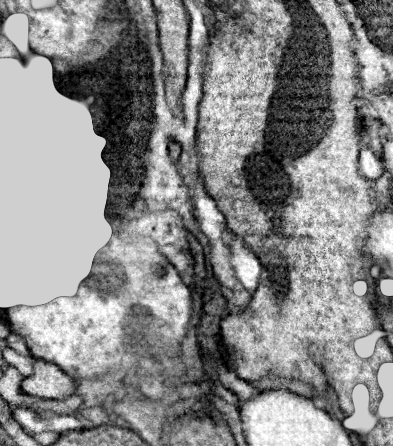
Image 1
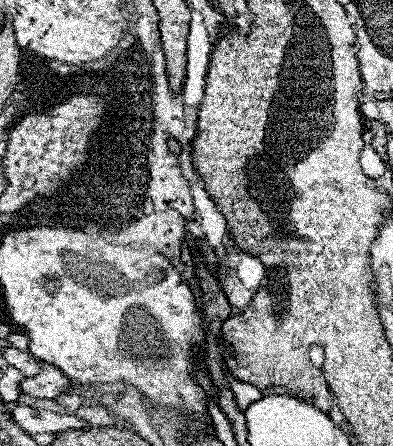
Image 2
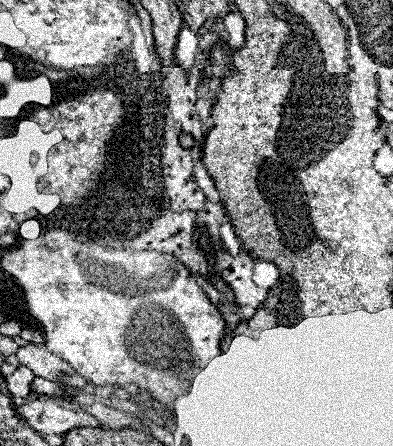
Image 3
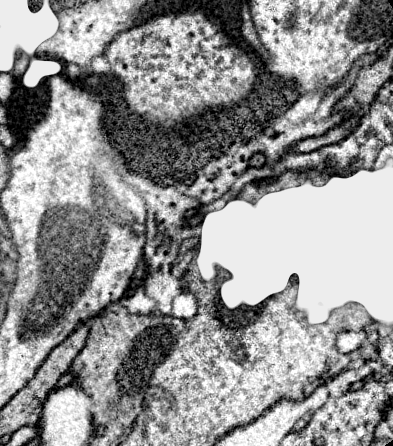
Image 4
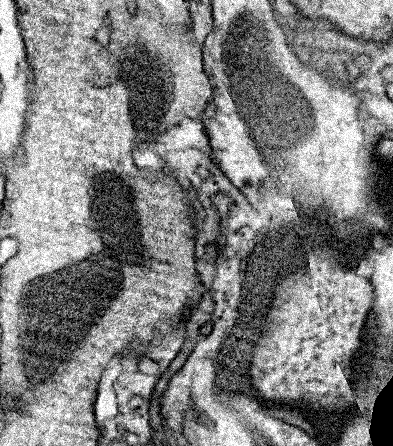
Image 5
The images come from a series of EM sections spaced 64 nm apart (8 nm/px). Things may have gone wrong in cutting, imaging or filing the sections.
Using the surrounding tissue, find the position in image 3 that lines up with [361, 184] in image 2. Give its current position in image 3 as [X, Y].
[372, 183]

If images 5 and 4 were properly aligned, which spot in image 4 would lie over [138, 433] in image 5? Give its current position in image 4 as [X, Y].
[384, 115]

